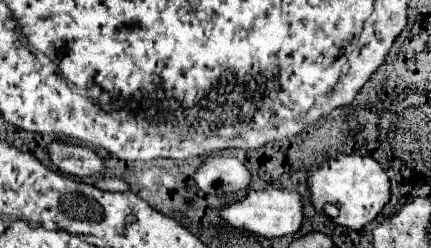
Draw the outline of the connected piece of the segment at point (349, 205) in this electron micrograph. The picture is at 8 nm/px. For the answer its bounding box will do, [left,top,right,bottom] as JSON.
[309,154,391,230]

